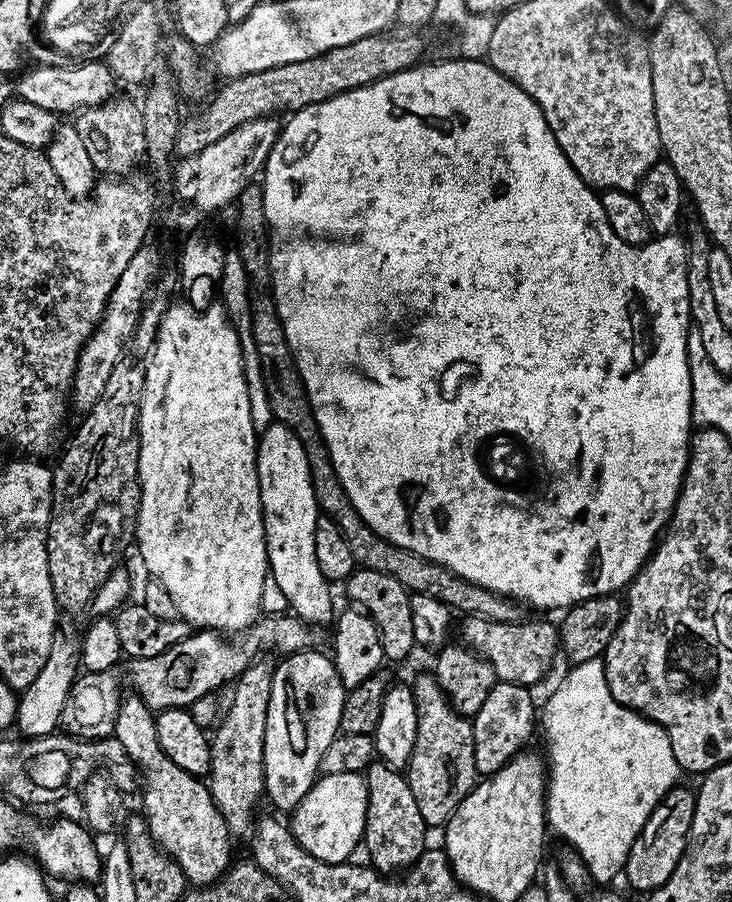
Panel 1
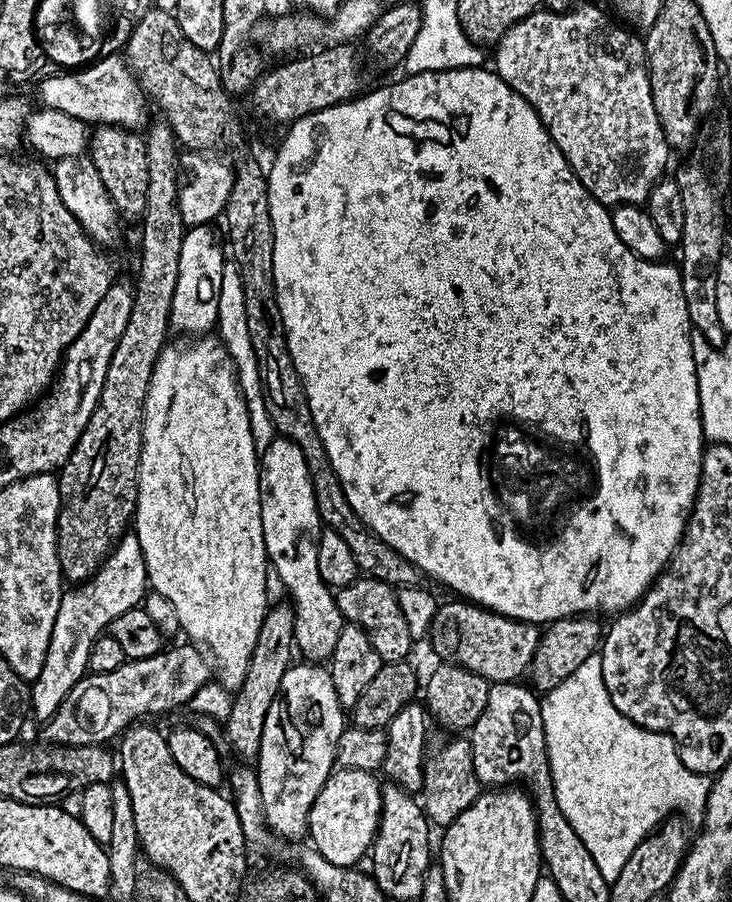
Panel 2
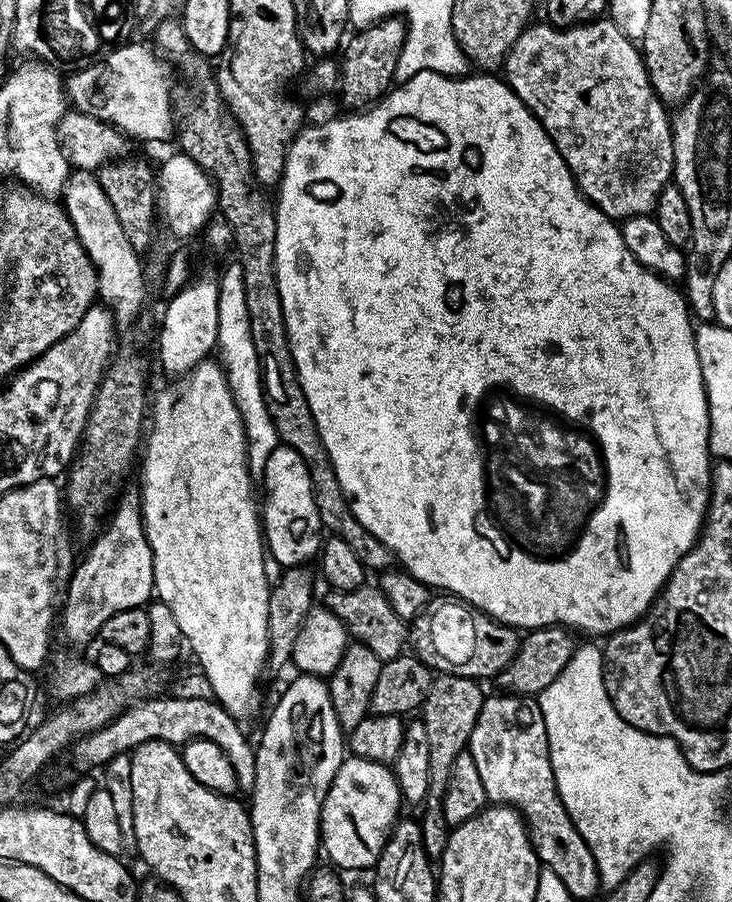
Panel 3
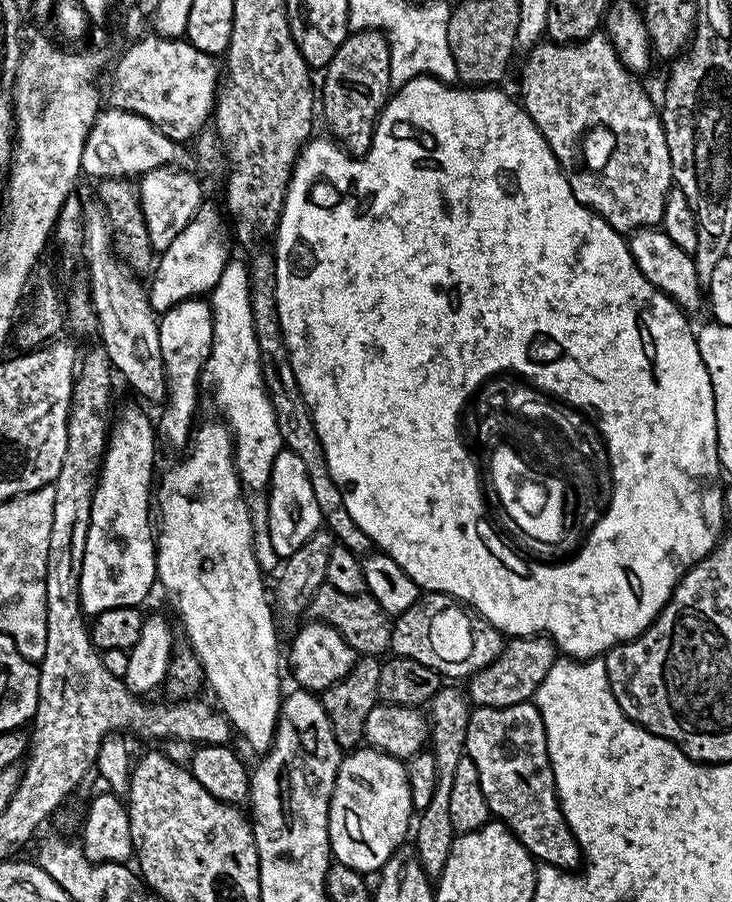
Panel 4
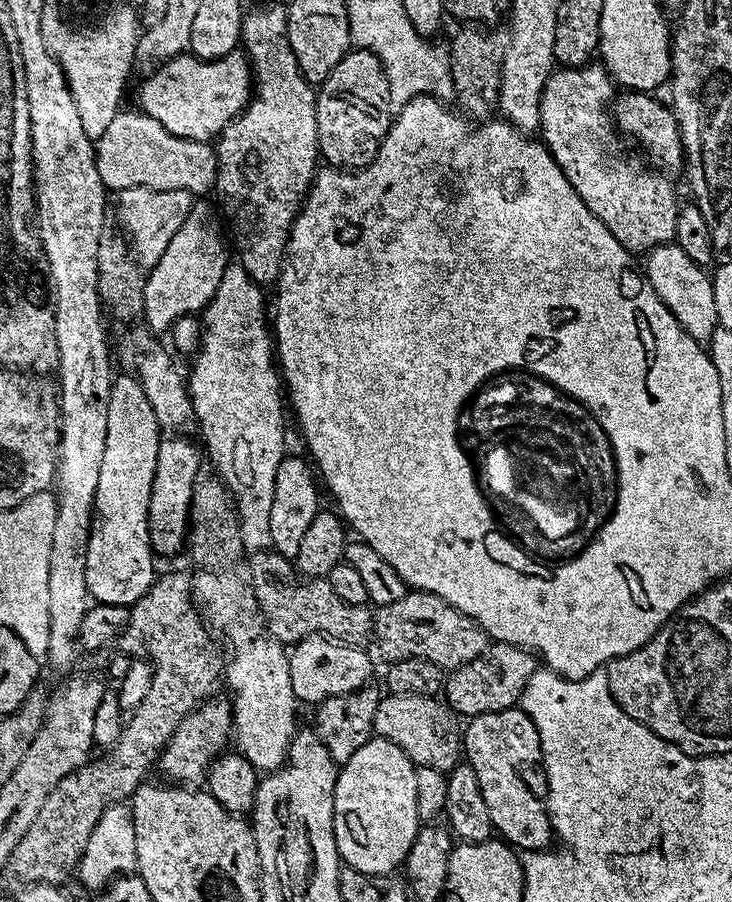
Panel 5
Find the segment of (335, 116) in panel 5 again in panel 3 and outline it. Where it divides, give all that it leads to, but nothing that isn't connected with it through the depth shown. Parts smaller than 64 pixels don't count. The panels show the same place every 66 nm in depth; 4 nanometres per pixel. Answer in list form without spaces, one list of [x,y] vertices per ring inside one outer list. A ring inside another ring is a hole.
[[[393,18],[353,31],[347,37],[342,48],[344,57],[339,57],[338,60],[338,97],[348,107],[345,109],[367,109],[393,87],[395,66],[398,64],[398,56],[402,52],[406,36],[405,21]]]

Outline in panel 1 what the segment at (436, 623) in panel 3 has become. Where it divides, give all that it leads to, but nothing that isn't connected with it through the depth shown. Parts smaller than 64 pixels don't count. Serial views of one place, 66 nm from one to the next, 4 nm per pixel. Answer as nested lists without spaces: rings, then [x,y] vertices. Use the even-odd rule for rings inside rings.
[[[464,616],[461,619],[460,636],[465,648],[472,649],[482,660],[488,660],[497,681],[506,684],[533,686],[552,668],[556,652],[561,651],[560,629],[548,620],[527,620],[519,622],[490,622],[484,616]]]

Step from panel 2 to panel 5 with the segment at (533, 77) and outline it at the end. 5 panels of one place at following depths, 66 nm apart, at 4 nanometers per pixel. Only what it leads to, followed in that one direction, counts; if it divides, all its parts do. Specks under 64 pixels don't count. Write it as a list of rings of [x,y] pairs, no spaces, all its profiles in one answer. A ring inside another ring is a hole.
[[[589,62],[578,68],[557,67],[544,84],[544,93],[540,99],[539,133],[544,134],[542,143],[548,153],[558,162],[562,174],[574,186],[578,198],[618,238],[618,242],[630,254],[647,254],[659,244],[670,244],[676,238],[676,192],[667,180],[667,175],[659,171],[650,172],[642,163],[630,156],[619,156],[620,144],[616,141],[617,129],[609,108],[614,100],[614,81],[608,69],[600,62]]]

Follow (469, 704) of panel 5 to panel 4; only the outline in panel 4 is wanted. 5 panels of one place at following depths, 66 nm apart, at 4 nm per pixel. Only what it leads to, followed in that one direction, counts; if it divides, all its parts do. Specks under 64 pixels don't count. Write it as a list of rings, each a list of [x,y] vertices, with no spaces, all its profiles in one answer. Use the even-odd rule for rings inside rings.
[[[518,636],[509,639],[500,651],[498,658],[482,670],[478,670],[473,676],[467,677],[466,691],[469,701],[481,708],[505,708],[506,706],[518,706],[529,703],[535,697],[538,686],[542,686],[542,678],[550,674],[550,668],[556,664],[558,649],[547,636]]]

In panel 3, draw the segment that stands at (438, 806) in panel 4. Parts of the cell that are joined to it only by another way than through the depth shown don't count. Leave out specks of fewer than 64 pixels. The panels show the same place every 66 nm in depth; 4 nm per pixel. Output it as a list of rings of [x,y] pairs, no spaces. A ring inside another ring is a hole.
[[[437,675],[430,686],[430,694],[424,699],[422,709],[422,719],[426,726],[426,742],[430,742],[430,790],[428,797],[423,802],[422,811],[424,817],[419,817],[418,823],[422,830],[422,846],[426,850],[429,858],[439,858],[446,850],[446,842],[450,825],[444,820],[444,798],[446,796],[446,786],[450,782],[452,767],[458,757],[466,751],[468,739],[478,722],[478,714],[482,710],[486,699],[486,692],[483,692],[481,685],[468,676],[445,676]]]

